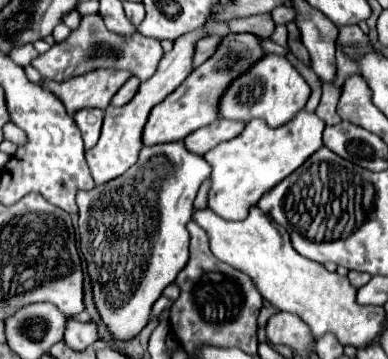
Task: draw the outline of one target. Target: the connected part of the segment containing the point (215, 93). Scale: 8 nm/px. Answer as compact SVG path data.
M248 32L226 34L220 40L218 50L202 66L198 66L186 78L186 82L182 82L182 86L178 86L178 90L174 90L174 94L170 94L164 102L160 102L158 106L152 108L148 124L144 128L144 136L142 136L144 146L184 140L194 130L218 120L220 118L218 100L222 100L222 90L226 90L226 86L230 86L230 82L234 82L234 78L238 78L238 74L242 74L242 70L250 70L250 66L254 66L254 62L258 62L258 58L262 58L262 54L266 54L266 52L264 52L262 40L258 36L248 34Z

